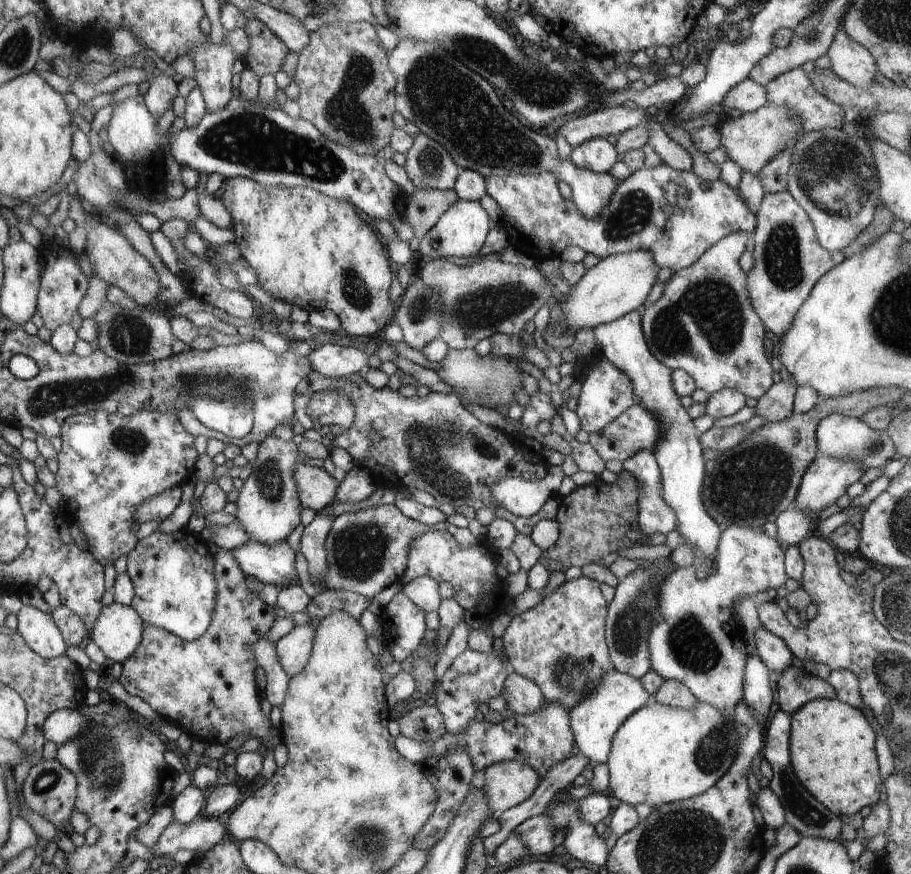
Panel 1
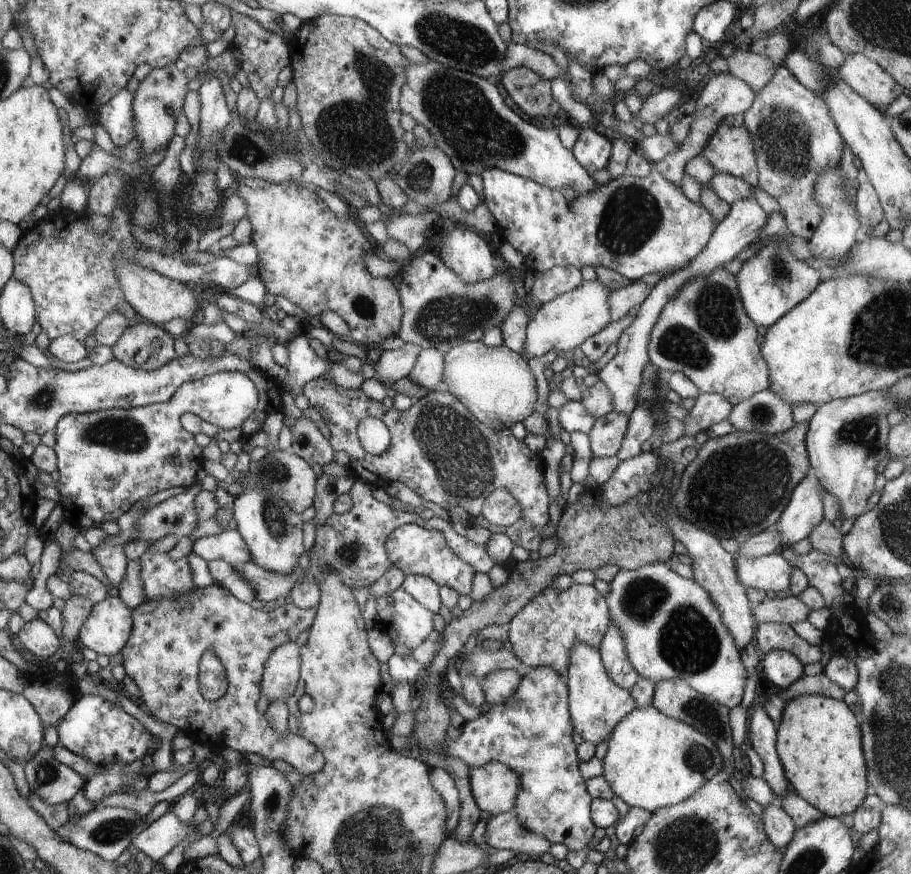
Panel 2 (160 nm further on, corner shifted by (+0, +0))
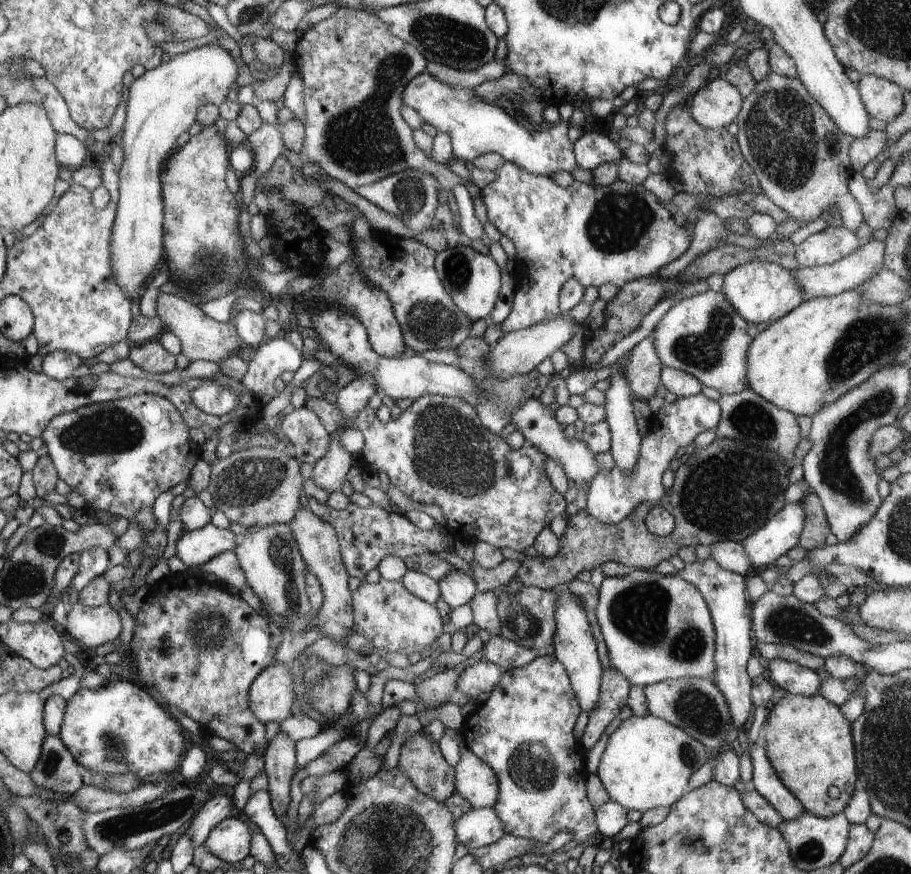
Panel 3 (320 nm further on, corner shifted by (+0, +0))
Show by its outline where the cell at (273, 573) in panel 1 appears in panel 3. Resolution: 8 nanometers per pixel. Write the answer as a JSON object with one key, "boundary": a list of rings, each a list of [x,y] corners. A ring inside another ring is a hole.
{"boundary":[[[213,523],[202,528],[186,531],[175,545],[175,555],[184,562],[188,570],[226,551],[235,551],[238,538],[228,529],[219,529]]]}

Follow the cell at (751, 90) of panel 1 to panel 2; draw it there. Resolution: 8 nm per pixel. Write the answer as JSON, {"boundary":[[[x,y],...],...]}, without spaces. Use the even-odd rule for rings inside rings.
{"boundary":[[[727,72],[716,74],[704,86],[702,94],[696,100],[696,114],[692,120],[692,128],[687,138],[680,144],[678,150],[670,152],[668,156],[664,156],[662,160],[654,164],[653,169],[658,170],[664,178],[668,178],[670,182],[674,182],[674,186],[682,187],[682,176],[684,176],[685,166],[689,160],[692,160],[705,150],[711,135],[719,128],[720,122],[726,116],[736,116],[736,114],[745,114],[754,104],[756,92],[754,88],[750,88],[746,82],[734,78]]]}

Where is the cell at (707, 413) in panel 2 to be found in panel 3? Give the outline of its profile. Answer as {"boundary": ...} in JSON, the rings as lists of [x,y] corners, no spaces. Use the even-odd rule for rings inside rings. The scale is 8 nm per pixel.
{"boundary":[[[702,393],[691,397],[680,397],[672,403],[664,403],[662,408],[653,415],[648,433],[642,437],[640,454],[637,463],[629,473],[619,471],[616,466],[612,470],[602,469],[594,477],[587,492],[587,511],[590,516],[607,525],[618,524],[630,514],[638,504],[652,501],[658,502],[665,493],[662,475],[669,469],[670,461],[681,454],[681,451],[695,440],[697,435],[706,431],[716,430],[721,419],[721,408],[718,401],[713,401]]]}

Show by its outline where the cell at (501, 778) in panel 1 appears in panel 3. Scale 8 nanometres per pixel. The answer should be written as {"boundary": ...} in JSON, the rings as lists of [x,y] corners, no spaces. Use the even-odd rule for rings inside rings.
{"boundary":[[[464,745],[455,766],[454,788],[472,808],[492,807],[500,798],[499,780],[494,770]]]}

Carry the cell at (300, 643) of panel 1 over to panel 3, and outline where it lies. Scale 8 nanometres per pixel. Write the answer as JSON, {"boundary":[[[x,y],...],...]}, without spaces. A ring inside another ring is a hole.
{"boundary":[[[270,664],[249,690],[250,708],[262,723],[285,721],[292,714],[294,679],[288,664]]]}

